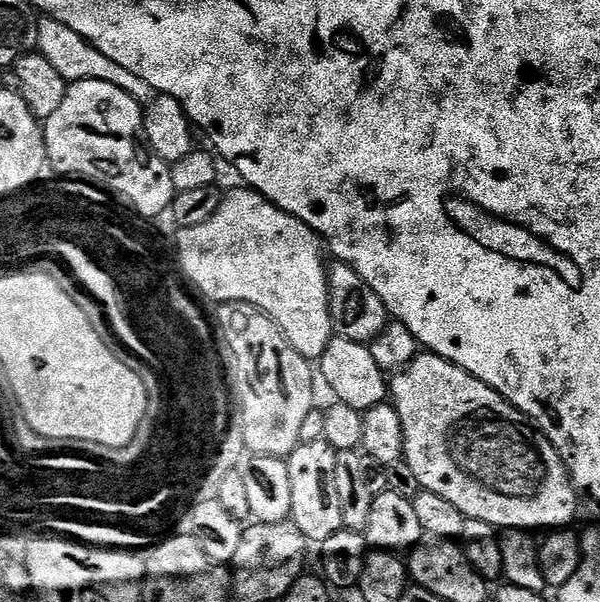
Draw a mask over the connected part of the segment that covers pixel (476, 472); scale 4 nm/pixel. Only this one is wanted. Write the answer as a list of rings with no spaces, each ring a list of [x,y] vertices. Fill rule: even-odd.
[[[420,351],[391,378],[390,404],[398,411],[398,419],[402,419],[403,459],[414,471],[421,489],[442,495],[442,499],[454,503],[465,518],[482,519],[500,531],[550,531],[573,524],[578,494],[564,460],[548,436],[496,389],[445,357],[431,351]]]

